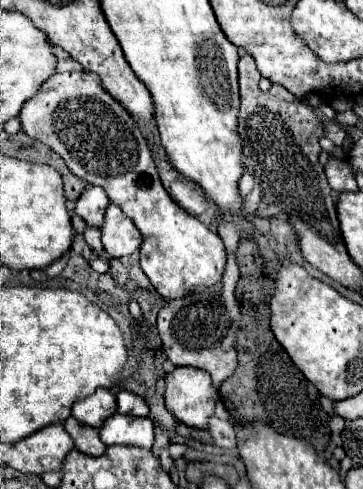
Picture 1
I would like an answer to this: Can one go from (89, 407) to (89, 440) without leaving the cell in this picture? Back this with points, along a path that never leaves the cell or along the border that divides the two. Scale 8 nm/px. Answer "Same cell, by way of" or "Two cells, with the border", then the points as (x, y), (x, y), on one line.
Two cells, with the border (71, 415), (75, 416), (76, 420), (79, 420), (82, 424), (87, 424), (88, 426), (93, 426), (94, 428), (99, 429)

